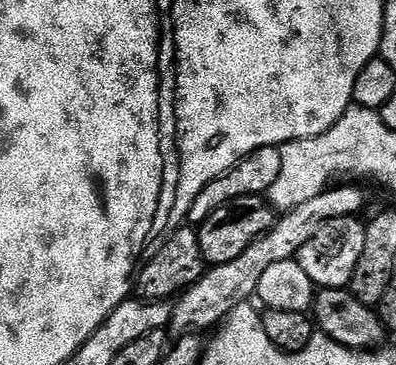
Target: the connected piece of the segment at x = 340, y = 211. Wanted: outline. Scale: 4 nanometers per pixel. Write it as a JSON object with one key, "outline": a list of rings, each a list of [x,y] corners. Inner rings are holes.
{"outline":[[[332,185],[325,192],[321,192],[321,196],[309,200],[309,204],[301,204],[301,208],[286,211],[276,221],[275,229],[270,230],[264,238],[257,239],[245,252],[241,252],[237,260],[210,267],[189,289],[178,295],[171,312],[170,333],[182,336],[204,332],[203,330],[210,326],[218,327],[233,312],[233,308],[250,303],[256,297],[257,284],[261,284],[261,276],[272,264],[281,264],[281,260],[289,260],[299,255],[301,248],[305,248],[309,240],[313,240],[313,236],[326,222],[362,215],[367,198],[355,186],[358,185]]]}

